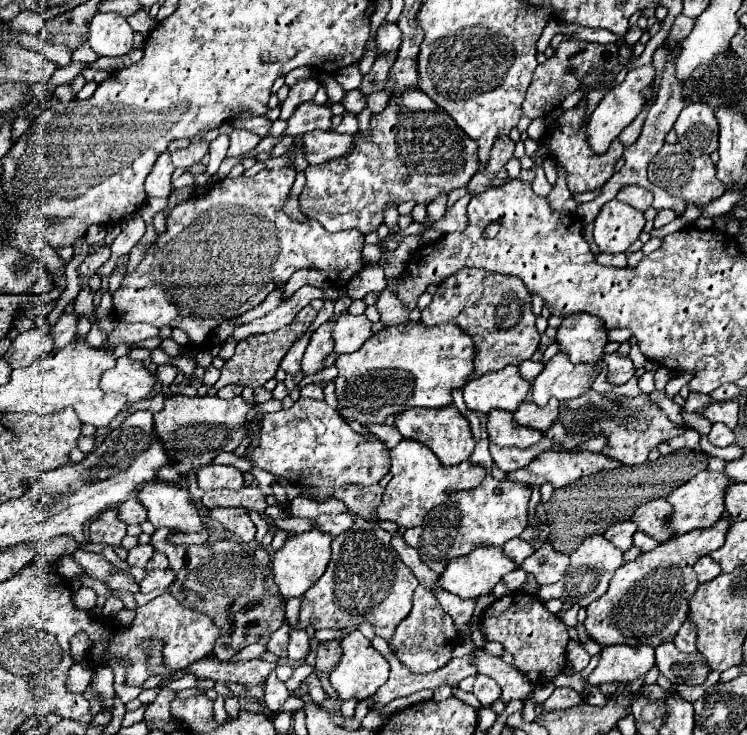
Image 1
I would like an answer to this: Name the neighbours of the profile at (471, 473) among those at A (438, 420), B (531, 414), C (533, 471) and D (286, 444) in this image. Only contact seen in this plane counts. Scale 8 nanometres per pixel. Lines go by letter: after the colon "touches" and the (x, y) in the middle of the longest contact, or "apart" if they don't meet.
A: touches (434, 453)
B: apart
C: apart
D: touches (390, 460)

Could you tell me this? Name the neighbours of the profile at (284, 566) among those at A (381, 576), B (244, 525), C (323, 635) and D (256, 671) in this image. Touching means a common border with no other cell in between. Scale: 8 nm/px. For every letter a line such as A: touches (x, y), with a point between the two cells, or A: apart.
A: touches (324, 569)
B: apart
C: apart
D: apart

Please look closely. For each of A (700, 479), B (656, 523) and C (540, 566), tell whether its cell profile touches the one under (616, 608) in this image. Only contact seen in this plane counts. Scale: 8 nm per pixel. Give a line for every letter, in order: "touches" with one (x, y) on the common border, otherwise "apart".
A: touches (701, 527)
B: touches (667, 540)
C: apart

